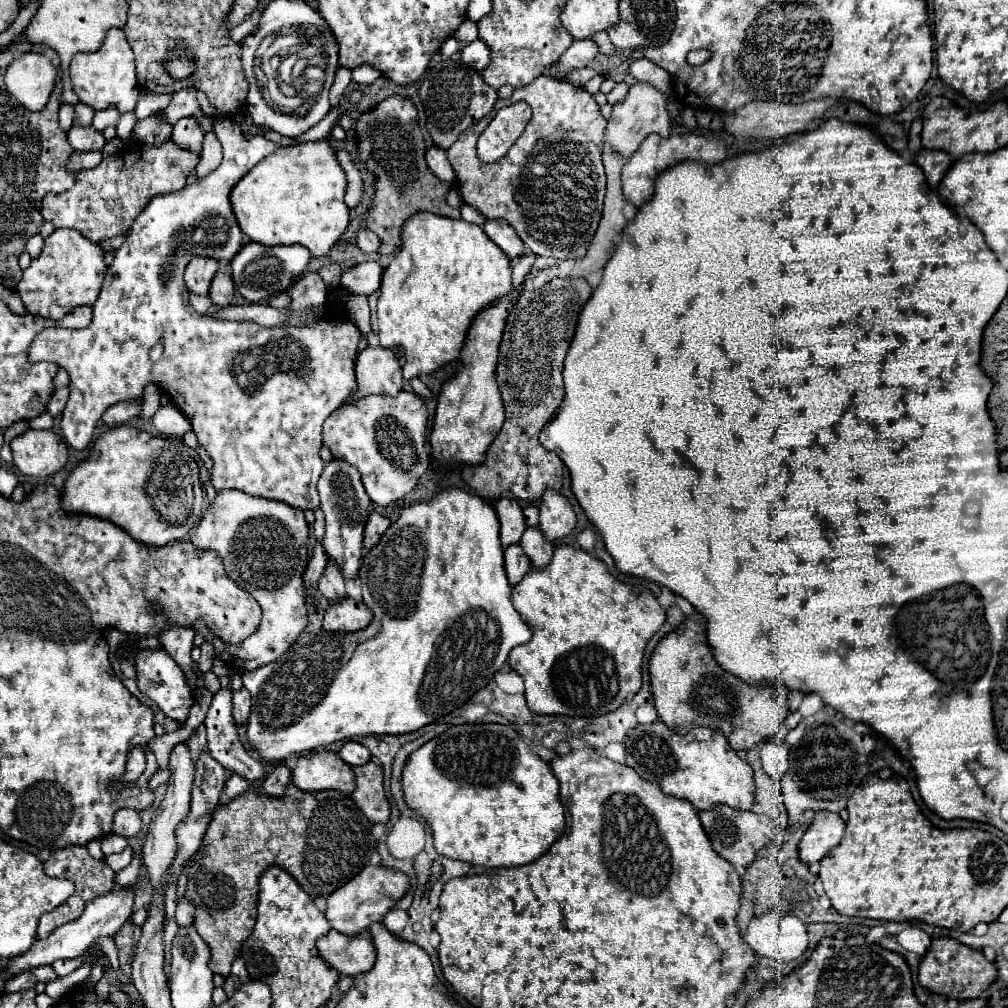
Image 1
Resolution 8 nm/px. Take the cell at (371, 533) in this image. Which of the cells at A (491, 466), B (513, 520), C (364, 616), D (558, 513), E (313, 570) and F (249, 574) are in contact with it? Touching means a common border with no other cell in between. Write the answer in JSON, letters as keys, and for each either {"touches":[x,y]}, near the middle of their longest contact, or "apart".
{"A":"apart","B":"apart","C":"apart","D":"apart","E":"apart","F":"apart"}

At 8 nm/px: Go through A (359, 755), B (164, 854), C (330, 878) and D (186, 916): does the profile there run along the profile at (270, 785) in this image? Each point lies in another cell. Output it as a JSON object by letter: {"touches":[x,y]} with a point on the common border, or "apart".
{"A":"apart","B":"apart","C":{"touches":[281,794]},"D":"apart"}

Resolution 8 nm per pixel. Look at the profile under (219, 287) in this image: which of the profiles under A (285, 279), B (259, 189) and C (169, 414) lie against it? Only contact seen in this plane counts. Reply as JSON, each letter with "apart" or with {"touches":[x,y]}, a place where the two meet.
{"A":{"touches":[232,282]},"B":"apart","C":"apart"}

